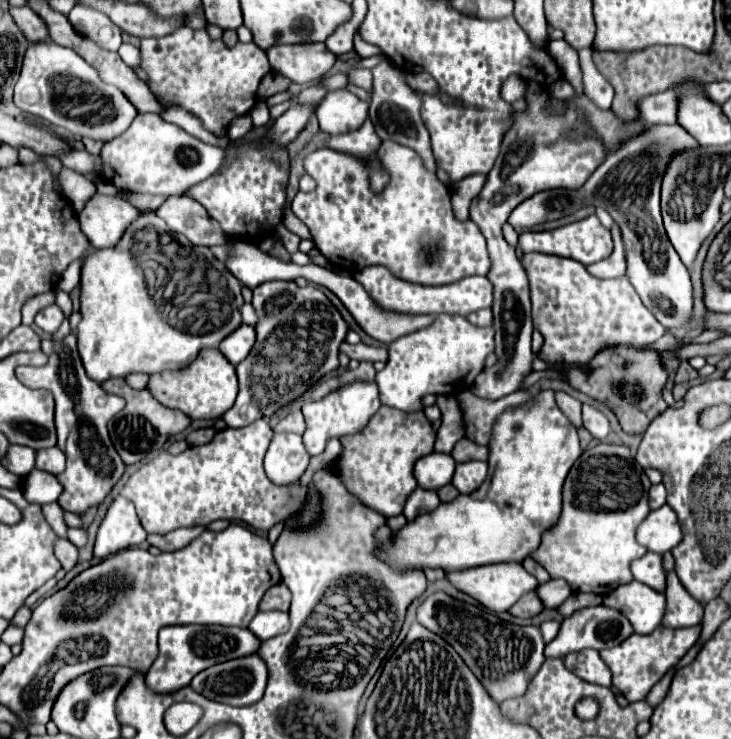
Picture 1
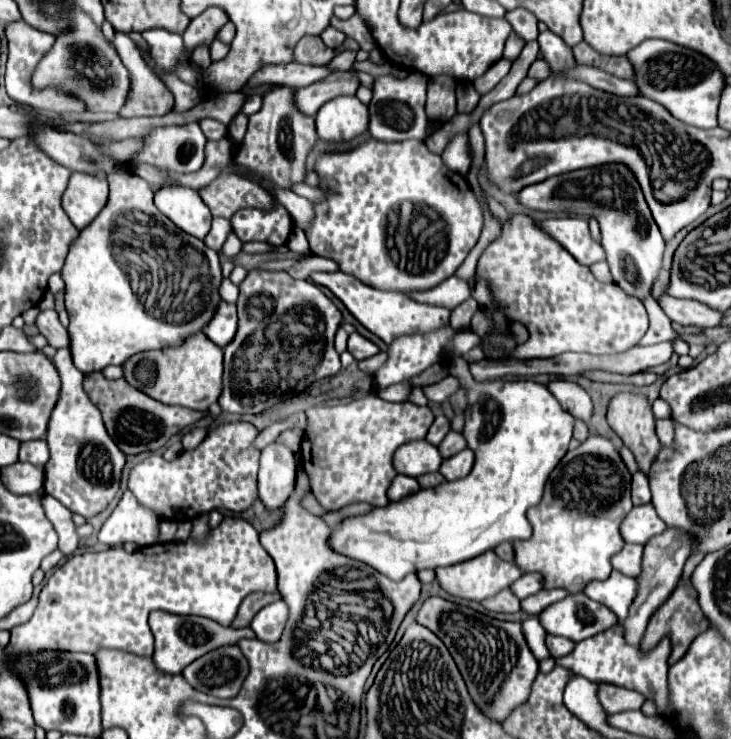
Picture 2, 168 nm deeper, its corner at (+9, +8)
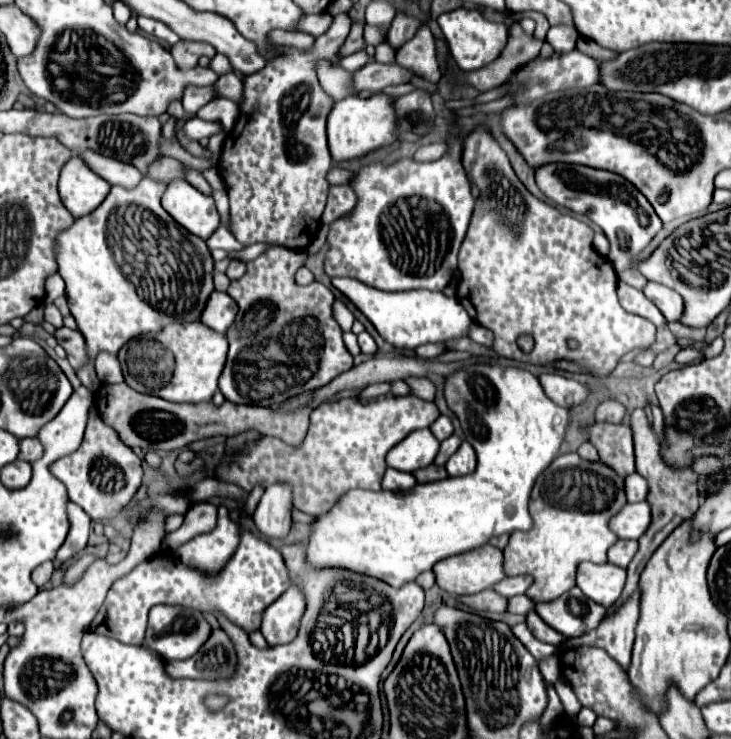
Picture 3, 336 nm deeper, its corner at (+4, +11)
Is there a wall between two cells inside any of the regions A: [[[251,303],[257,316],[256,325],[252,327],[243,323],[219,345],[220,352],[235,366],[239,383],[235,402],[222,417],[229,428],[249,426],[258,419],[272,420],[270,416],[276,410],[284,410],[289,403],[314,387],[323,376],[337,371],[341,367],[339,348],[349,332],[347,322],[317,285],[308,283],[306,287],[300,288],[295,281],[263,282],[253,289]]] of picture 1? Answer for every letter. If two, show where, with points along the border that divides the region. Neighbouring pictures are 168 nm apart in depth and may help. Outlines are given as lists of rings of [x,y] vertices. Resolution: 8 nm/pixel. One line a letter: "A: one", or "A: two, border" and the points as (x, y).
A: two, border (253, 327), (255, 331), (253, 345), (235, 366)

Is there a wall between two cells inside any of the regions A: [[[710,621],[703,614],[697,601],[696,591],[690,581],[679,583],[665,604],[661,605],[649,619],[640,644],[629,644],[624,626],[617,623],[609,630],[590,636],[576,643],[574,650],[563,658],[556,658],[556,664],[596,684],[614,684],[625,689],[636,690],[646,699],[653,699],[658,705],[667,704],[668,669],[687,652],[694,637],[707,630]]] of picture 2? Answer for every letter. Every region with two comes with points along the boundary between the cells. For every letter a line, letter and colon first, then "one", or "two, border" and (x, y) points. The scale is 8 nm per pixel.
A: two, border (640, 644), (641, 647), (650, 648), (666, 634), (671, 644), (668, 658), (670, 664)

